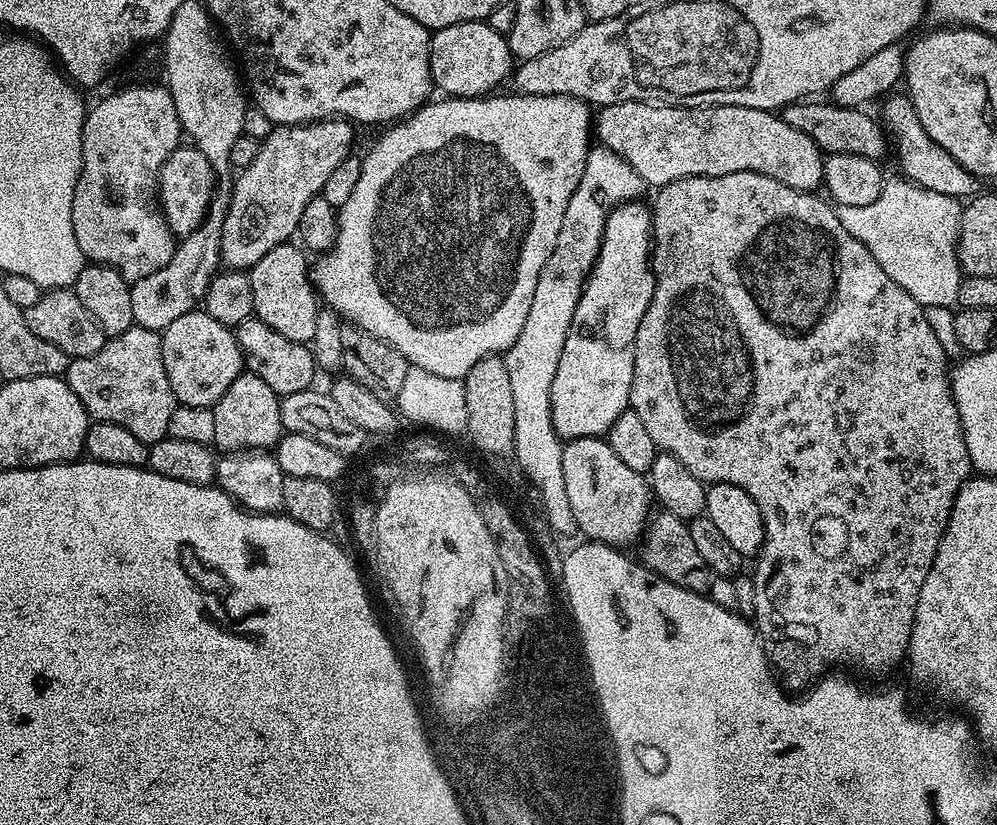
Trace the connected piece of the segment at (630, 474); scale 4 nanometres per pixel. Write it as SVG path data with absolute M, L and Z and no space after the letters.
M583 436L564 444L562 478L566 478L566 498L574 510L577 529L585 532L589 541L611 544L623 549L643 537L654 508L654 497L645 473L630 470L608 444L598 436Z

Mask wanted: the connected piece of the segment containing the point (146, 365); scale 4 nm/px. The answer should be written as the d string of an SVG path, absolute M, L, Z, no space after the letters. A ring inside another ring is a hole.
M133 326L127 328L122 334L105 339L102 350L98 350L98 354L90 358L69 359L66 379L70 390L78 394L82 406L93 421L109 420L118 426L126 426L126 430L130 430L134 438L149 446L168 436L170 414L174 414L178 401L170 386L170 378L166 378L159 331Z

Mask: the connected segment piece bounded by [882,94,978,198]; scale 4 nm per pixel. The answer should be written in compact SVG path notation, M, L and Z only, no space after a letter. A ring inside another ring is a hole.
M892 94L883 101L883 123L894 141L894 156L900 159L900 168L903 179L913 180L918 186L926 190L934 190L934 194L946 194L957 198L972 198L977 195L978 178L970 174L953 156L946 154L930 134L922 126L922 122L912 111L912 102L907 95ZM889 99L889 100L888 100ZM888 100L888 101L887 101Z

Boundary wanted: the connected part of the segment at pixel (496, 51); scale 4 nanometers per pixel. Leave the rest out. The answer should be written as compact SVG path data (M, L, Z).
M471 20L437 28L430 42L430 74L433 85L448 98L483 98L495 93L504 79L509 79L514 57L505 36L487 22Z

